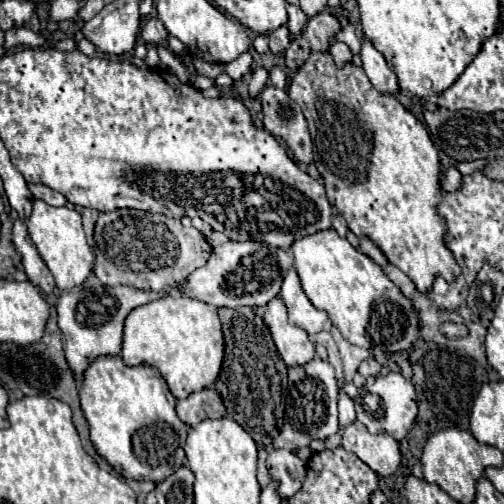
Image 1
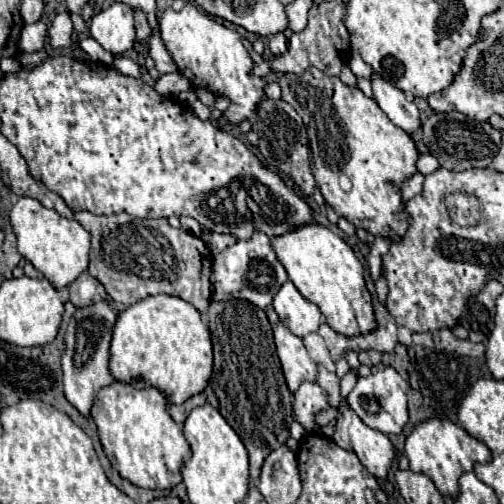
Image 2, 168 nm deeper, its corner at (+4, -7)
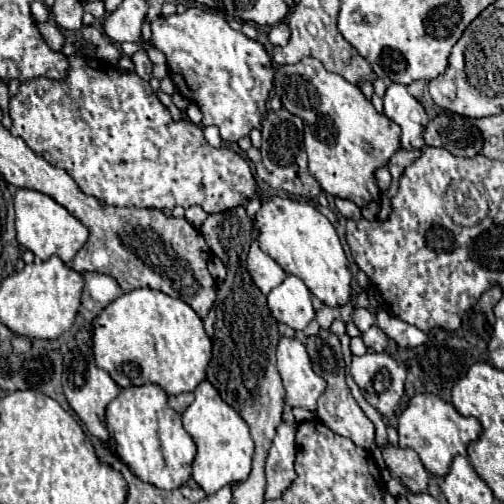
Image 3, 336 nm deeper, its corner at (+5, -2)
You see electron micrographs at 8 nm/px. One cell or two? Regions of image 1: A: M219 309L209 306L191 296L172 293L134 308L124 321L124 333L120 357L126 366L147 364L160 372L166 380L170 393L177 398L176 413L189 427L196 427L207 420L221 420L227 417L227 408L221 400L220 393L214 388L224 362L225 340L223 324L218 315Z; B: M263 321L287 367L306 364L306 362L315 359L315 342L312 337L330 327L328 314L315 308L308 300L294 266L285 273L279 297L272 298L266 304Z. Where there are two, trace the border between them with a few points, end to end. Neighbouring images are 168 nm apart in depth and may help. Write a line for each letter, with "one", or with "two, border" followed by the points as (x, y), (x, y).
A: two, border (213, 387), (205, 387), (193, 391), (177, 400)
B: two, border (278, 297), (282, 300), (287, 310), (288, 320), (301, 327), (311, 338)

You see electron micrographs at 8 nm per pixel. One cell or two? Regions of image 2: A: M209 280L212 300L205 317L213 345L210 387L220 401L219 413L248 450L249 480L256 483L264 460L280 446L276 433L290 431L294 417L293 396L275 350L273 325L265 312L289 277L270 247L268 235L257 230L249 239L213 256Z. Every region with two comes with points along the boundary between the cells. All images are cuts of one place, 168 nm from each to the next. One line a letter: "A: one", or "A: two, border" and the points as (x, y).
A: two, border (212, 299), (247, 299), (264, 310)

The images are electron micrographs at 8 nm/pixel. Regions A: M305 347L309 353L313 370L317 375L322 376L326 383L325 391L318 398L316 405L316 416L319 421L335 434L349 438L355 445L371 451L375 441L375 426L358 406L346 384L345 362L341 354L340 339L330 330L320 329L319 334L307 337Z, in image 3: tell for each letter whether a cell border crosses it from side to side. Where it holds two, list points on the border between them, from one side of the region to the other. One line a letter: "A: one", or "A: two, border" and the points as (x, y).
A: one

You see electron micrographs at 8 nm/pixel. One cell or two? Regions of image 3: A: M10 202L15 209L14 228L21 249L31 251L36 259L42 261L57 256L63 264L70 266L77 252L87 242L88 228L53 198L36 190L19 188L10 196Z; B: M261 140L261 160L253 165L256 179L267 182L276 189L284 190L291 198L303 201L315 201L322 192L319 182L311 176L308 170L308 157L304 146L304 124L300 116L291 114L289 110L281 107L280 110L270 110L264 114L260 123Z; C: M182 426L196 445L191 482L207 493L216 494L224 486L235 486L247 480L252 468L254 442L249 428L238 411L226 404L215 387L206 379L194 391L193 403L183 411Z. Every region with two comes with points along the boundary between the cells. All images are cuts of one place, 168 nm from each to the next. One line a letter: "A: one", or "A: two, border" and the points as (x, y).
A: one
B: one
C: one

